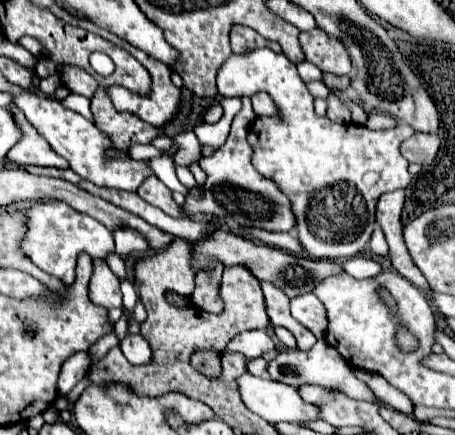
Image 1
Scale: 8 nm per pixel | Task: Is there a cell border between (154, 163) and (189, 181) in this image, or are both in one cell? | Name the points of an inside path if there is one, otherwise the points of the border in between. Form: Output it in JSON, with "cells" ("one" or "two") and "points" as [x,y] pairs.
{"cells":"two","points":[[177,165],[177,178],[179,179],[179,182],[181,182],[181,184],[185,186],[185,188],[189,189]]}

